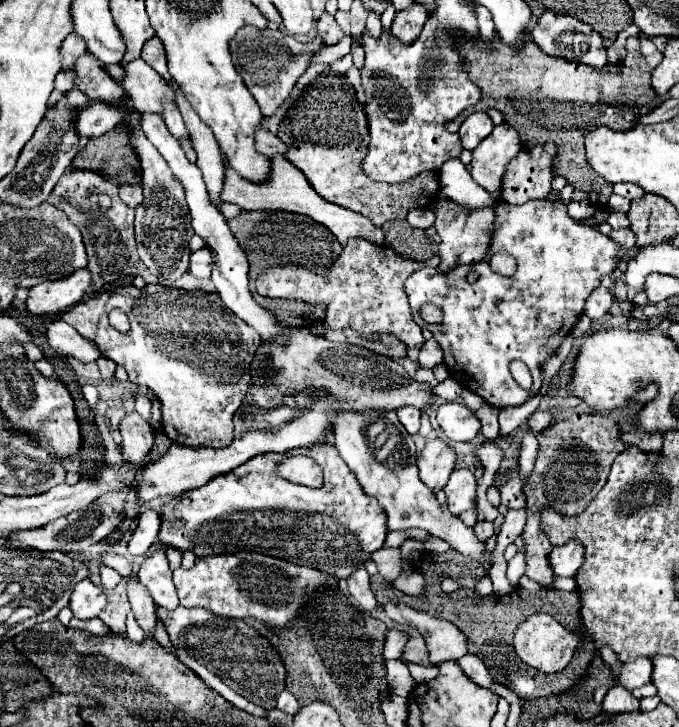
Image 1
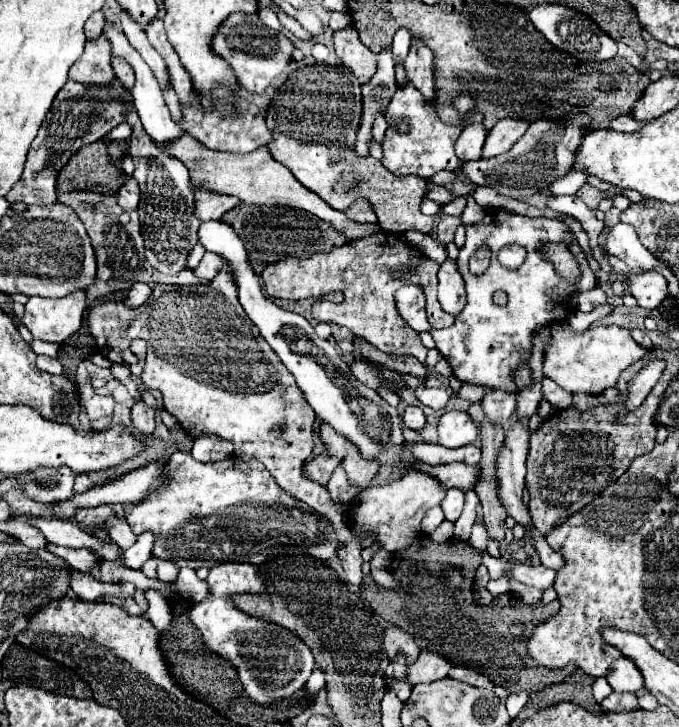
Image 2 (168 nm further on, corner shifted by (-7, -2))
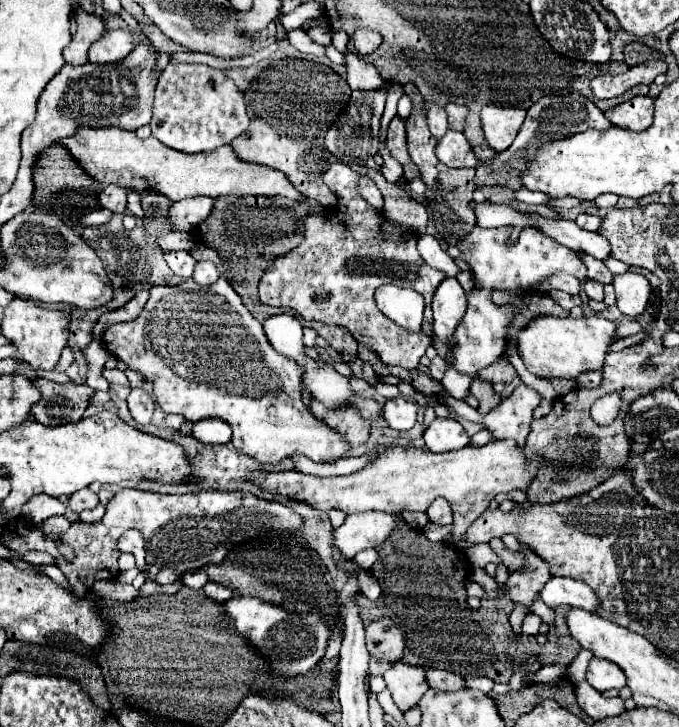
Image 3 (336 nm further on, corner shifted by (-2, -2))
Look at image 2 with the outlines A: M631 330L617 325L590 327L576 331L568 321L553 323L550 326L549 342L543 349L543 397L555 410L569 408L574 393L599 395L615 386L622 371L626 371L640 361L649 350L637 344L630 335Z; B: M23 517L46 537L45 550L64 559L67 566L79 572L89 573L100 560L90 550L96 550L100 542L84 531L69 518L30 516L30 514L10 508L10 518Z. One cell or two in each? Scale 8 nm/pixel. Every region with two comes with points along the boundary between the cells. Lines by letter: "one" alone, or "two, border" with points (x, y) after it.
A: two, border (545, 377), (551, 379), (571, 395)
B: two, border (48, 542), (66, 545), (70, 548), (85, 548)

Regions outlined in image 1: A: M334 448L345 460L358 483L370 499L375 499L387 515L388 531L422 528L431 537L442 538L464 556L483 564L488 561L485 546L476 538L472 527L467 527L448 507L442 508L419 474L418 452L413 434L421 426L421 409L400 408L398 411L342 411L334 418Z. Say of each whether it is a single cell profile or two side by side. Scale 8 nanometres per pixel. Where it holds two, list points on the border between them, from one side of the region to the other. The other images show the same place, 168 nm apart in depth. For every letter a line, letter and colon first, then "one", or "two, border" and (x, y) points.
A: two, border (396, 411), (398, 421), (408, 433), (412, 434)

